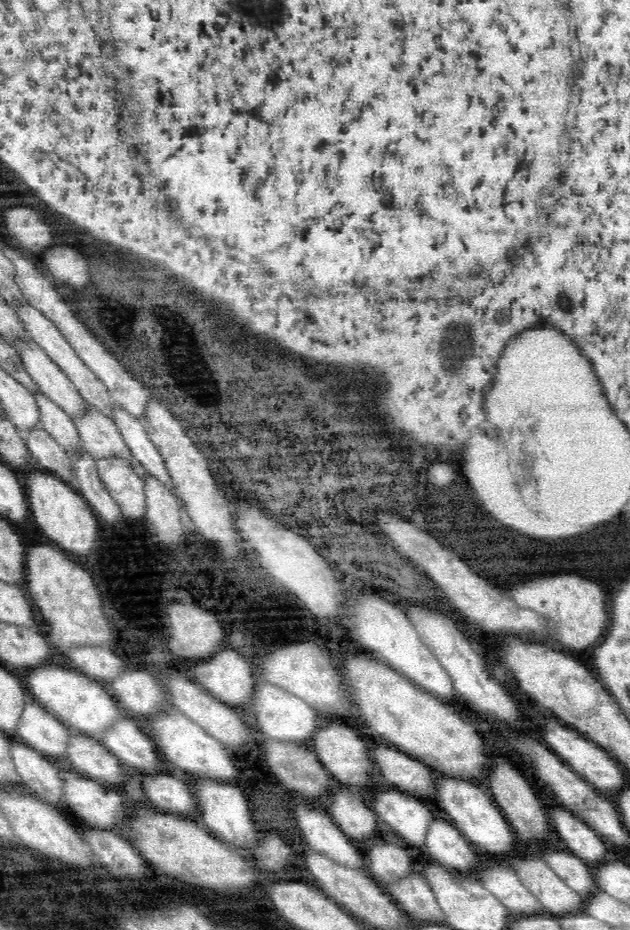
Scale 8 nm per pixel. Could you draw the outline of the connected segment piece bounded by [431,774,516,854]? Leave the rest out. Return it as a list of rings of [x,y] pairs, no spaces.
[[[438,774],[434,777],[434,787],[436,787],[436,793],[432,794],[432,800],[440,810],[444,810],[450,816],[450,822],[456,826],[462,836],[466,837],[468,842],[474,842],[476,846],[480,846],[482,852],[486,850],[492,854],[508,854],[510,850],[514,850],[516,844],[512,837],[511,824],[501,813],[487,790],[486,792],[480,790],[479,783],[472,784],[471,781],[466,782],[454,776]]]

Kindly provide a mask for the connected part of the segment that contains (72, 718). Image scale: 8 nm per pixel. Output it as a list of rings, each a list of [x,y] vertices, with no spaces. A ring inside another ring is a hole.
[[[50,662],[22,670],[26,678],[24,686],[29,699],[38,703],[69,730],[77,730],[98,739],[102,730],[106,730],[110,724],[114,724],[120,716],[123,716],[118,711],[118,702],[102,688],[102,684],[80,672],[72,672]]]

